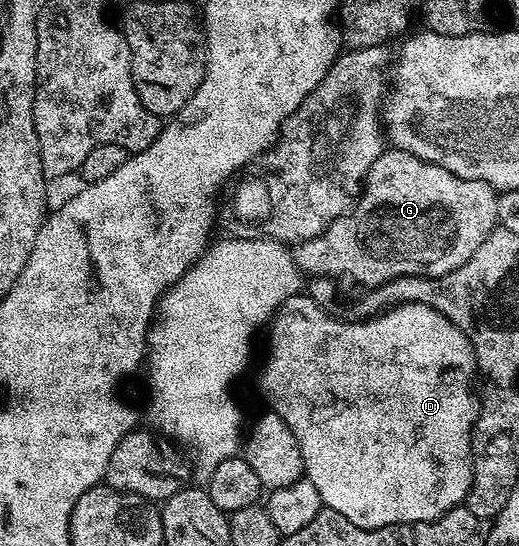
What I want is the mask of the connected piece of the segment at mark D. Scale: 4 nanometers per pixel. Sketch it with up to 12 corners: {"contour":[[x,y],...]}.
{"contour":[[421,303],[269,322],[305,480],[362,529],[464,504],[471,340]]}

